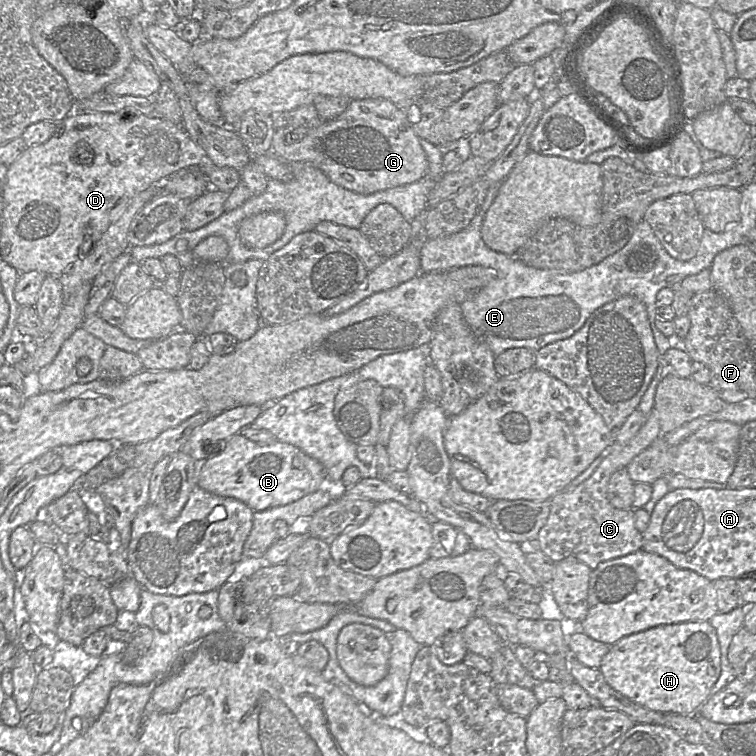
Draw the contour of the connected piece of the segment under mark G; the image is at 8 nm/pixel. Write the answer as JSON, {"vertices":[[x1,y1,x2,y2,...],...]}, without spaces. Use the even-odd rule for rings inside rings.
{"vertices":[[383,98,353,100,340,116,323,121,315,128,279,128,273,138,272,152,287,163,311,163,336,185,363,195,420,181,428,172,428,160,421,138,410,126,405,111]]}

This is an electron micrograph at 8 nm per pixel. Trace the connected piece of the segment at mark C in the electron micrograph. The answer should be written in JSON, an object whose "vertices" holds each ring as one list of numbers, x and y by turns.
{"vertices":[[654,410,647,416,637,435,627,444,613,445,605,451,605,458,595,472,571,492,561,491,551,501,550,514,538,534,539,550,554,563,573,557,586,564,592,571,605,561,634,553,643,548,643,535,635,526,634,509,614,508,607,499,610,477,661,437,658,413]]}

